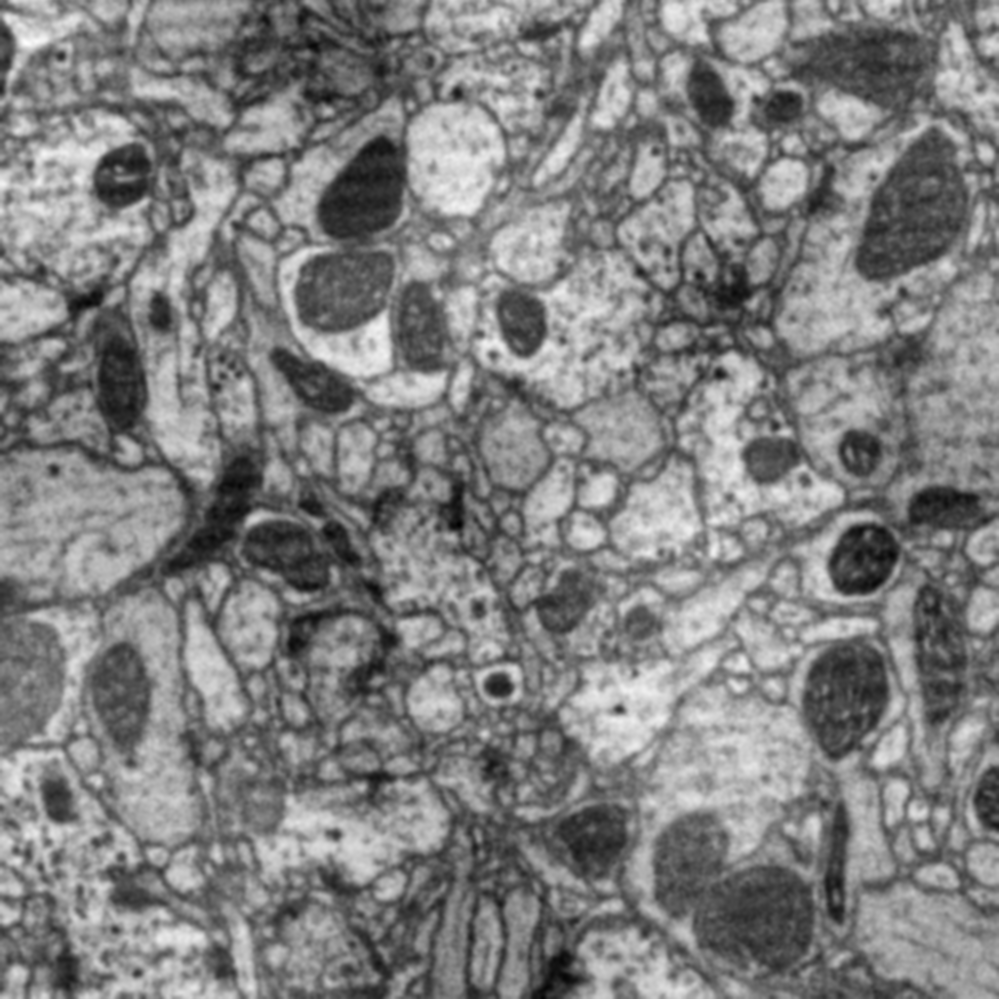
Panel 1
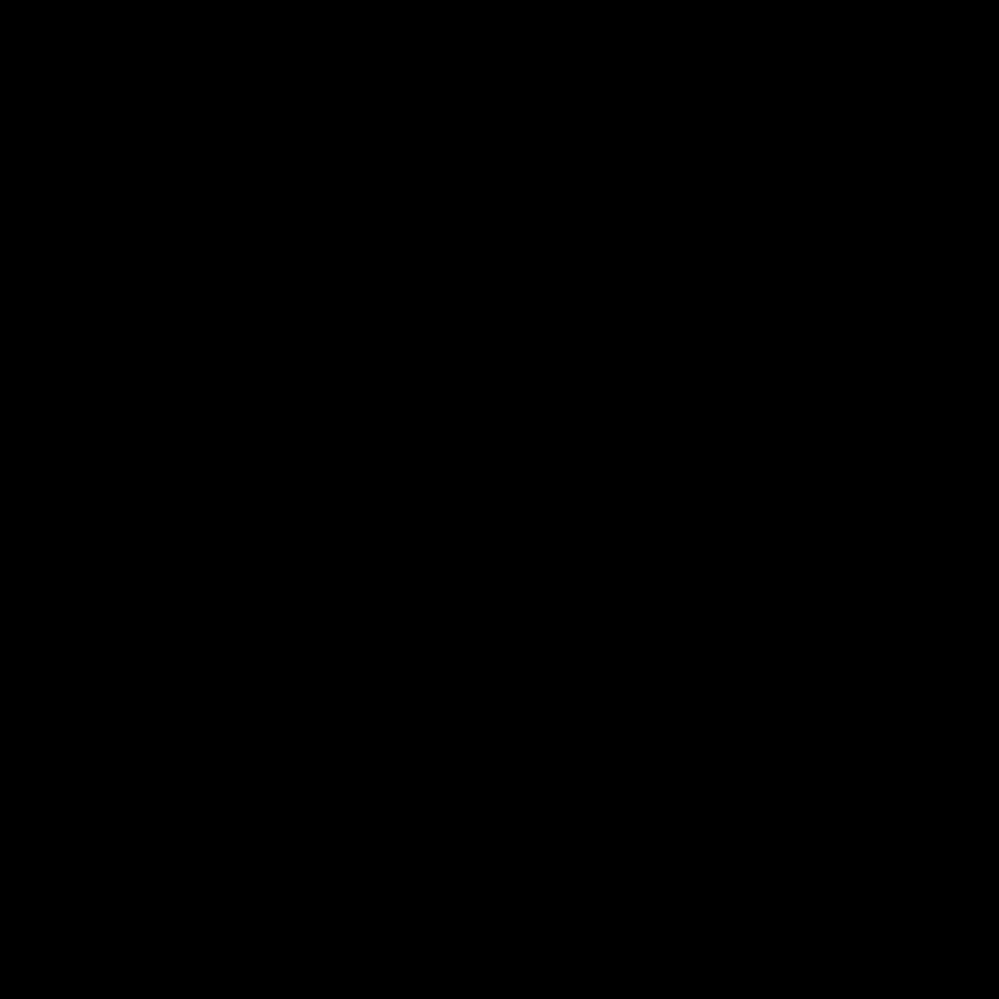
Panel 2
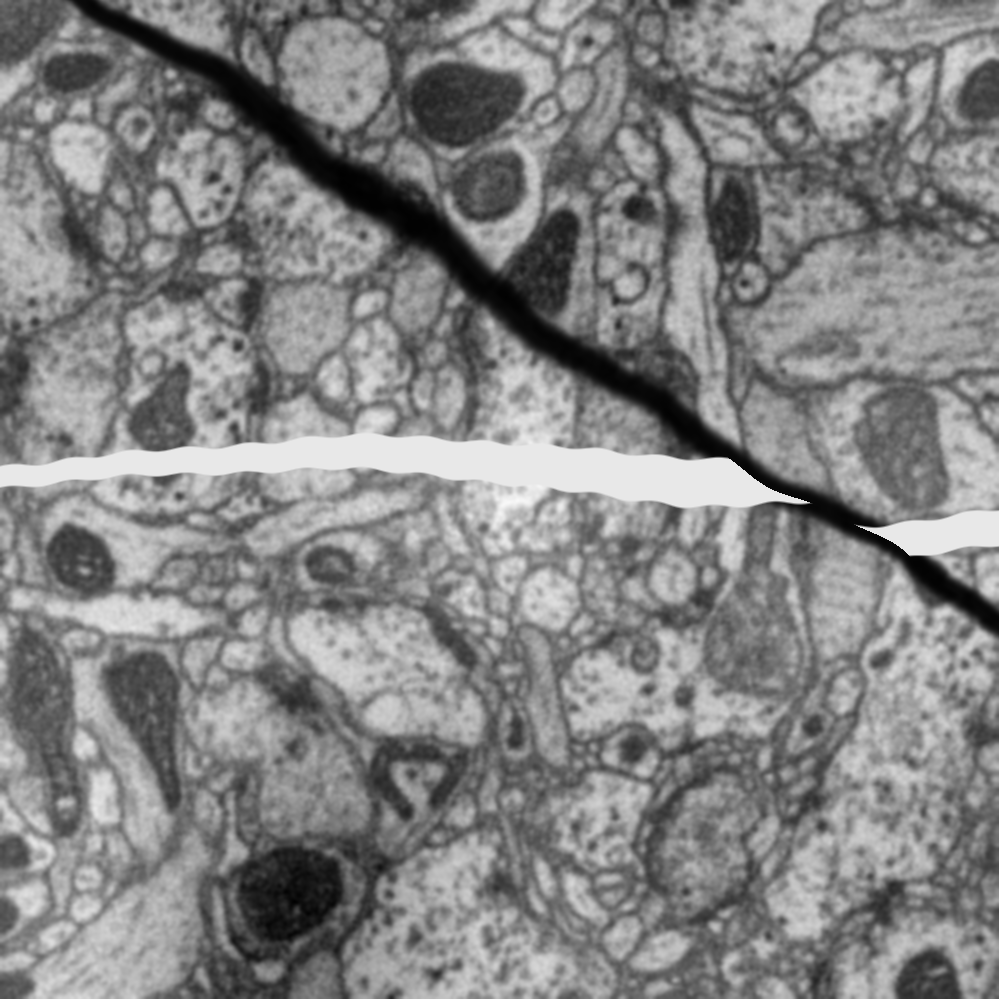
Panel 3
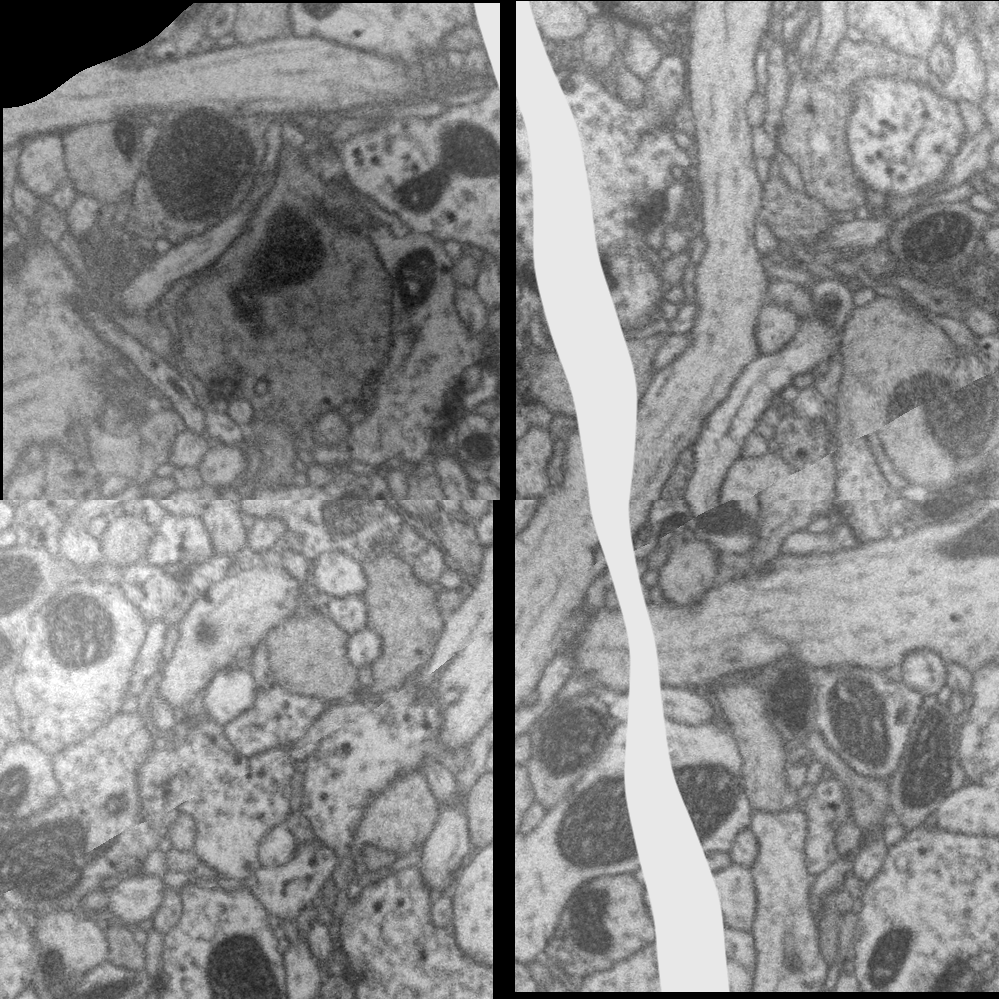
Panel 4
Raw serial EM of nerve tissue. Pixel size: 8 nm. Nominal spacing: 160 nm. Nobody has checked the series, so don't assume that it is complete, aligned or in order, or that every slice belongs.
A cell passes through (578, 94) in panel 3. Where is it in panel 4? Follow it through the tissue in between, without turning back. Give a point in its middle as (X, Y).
(762, 749)

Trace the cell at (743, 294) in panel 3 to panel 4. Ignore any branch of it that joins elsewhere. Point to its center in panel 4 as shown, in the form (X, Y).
(922, 670)

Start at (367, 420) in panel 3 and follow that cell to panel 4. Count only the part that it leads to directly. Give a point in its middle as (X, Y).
(336, 574)

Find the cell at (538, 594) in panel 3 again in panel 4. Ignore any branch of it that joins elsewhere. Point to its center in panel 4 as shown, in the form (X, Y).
(524, 474)

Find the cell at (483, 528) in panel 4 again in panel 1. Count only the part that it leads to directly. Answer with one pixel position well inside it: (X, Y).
(413, 631)

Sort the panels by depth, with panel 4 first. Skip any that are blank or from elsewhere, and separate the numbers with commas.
4, 1, 3

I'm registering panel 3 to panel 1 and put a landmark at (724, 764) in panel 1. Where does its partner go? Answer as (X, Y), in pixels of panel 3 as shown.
(278, 732)

